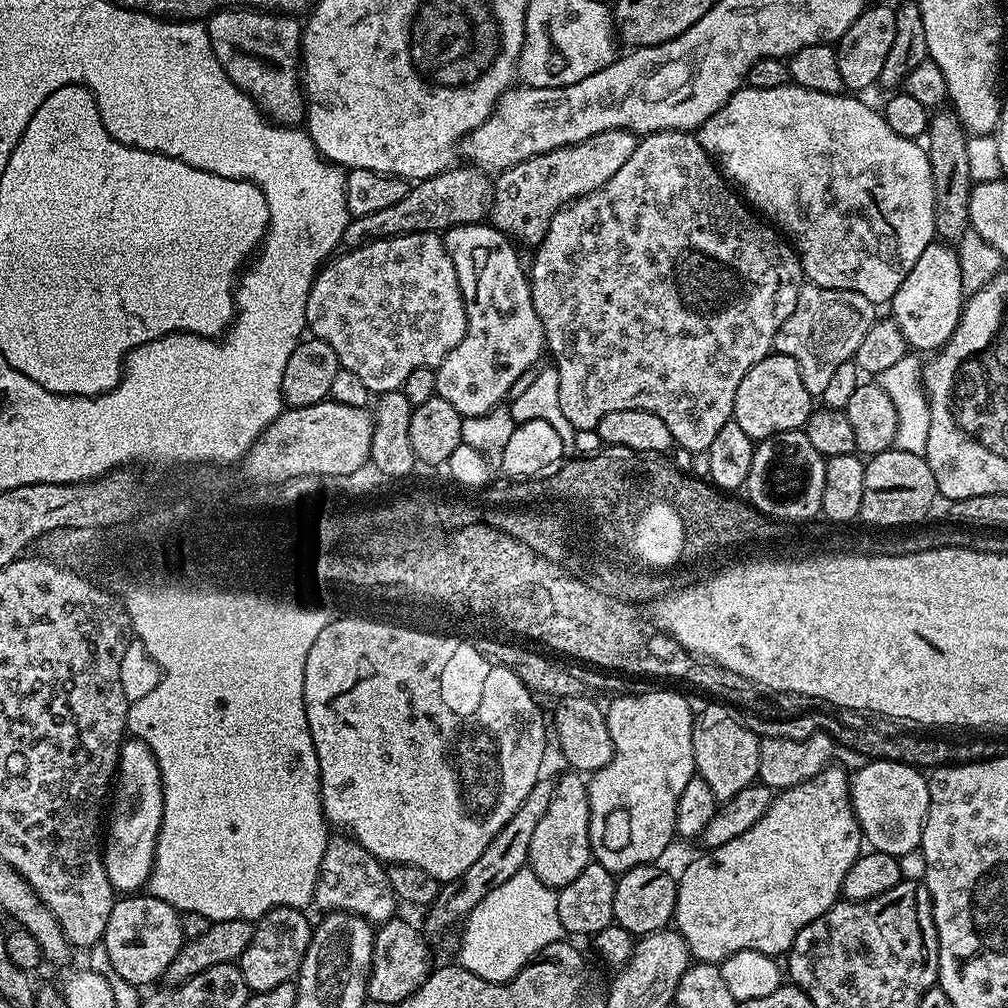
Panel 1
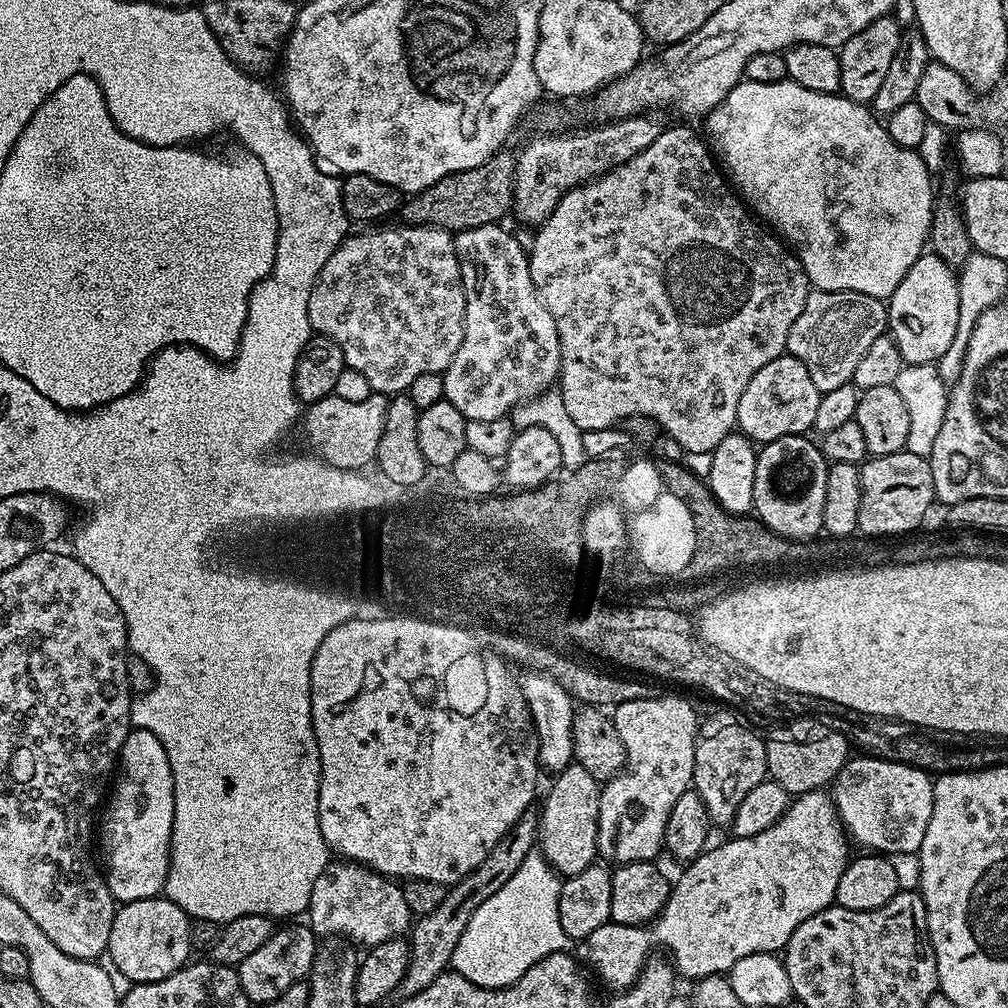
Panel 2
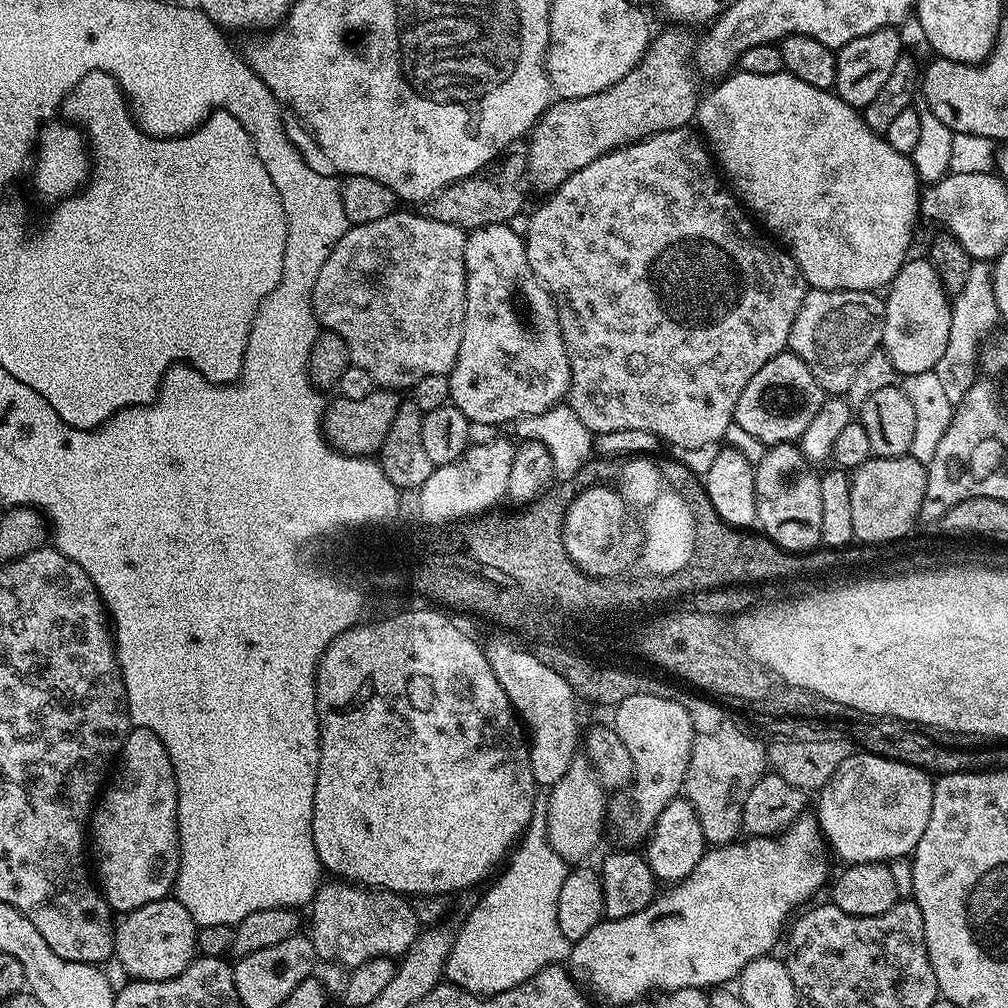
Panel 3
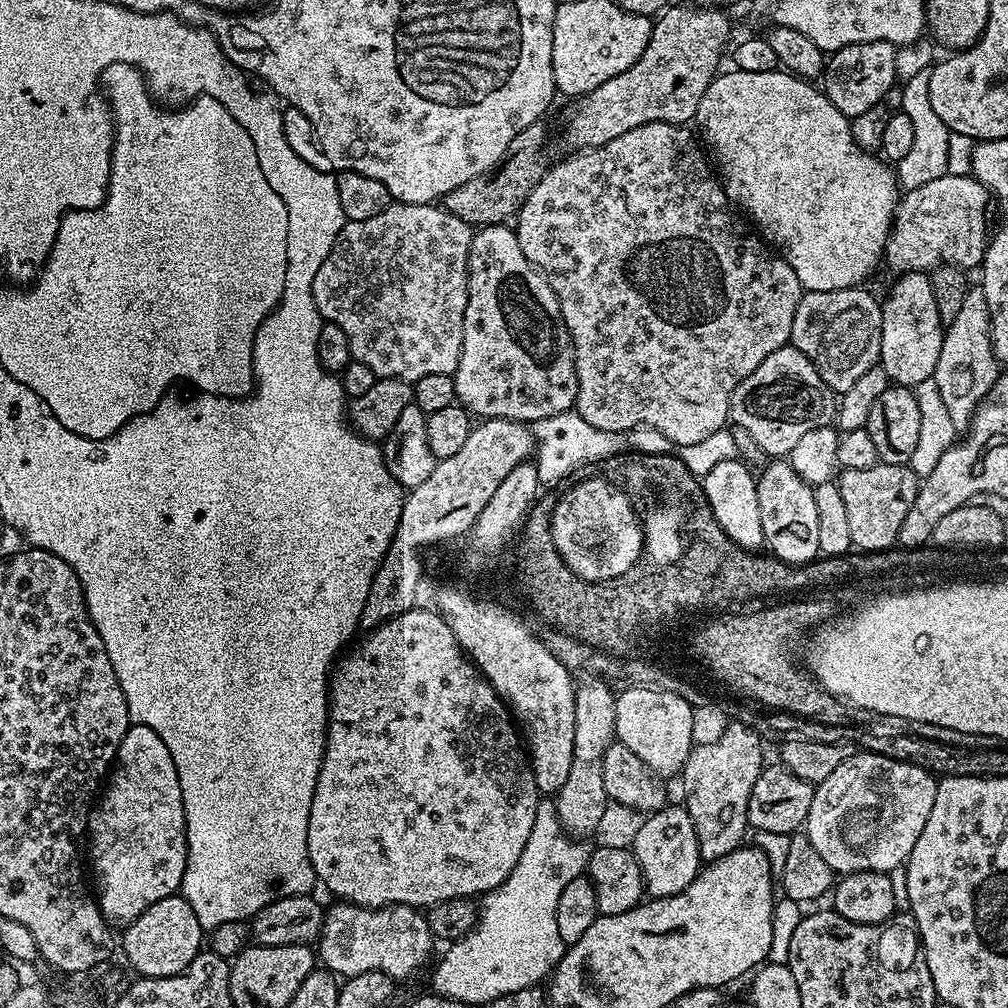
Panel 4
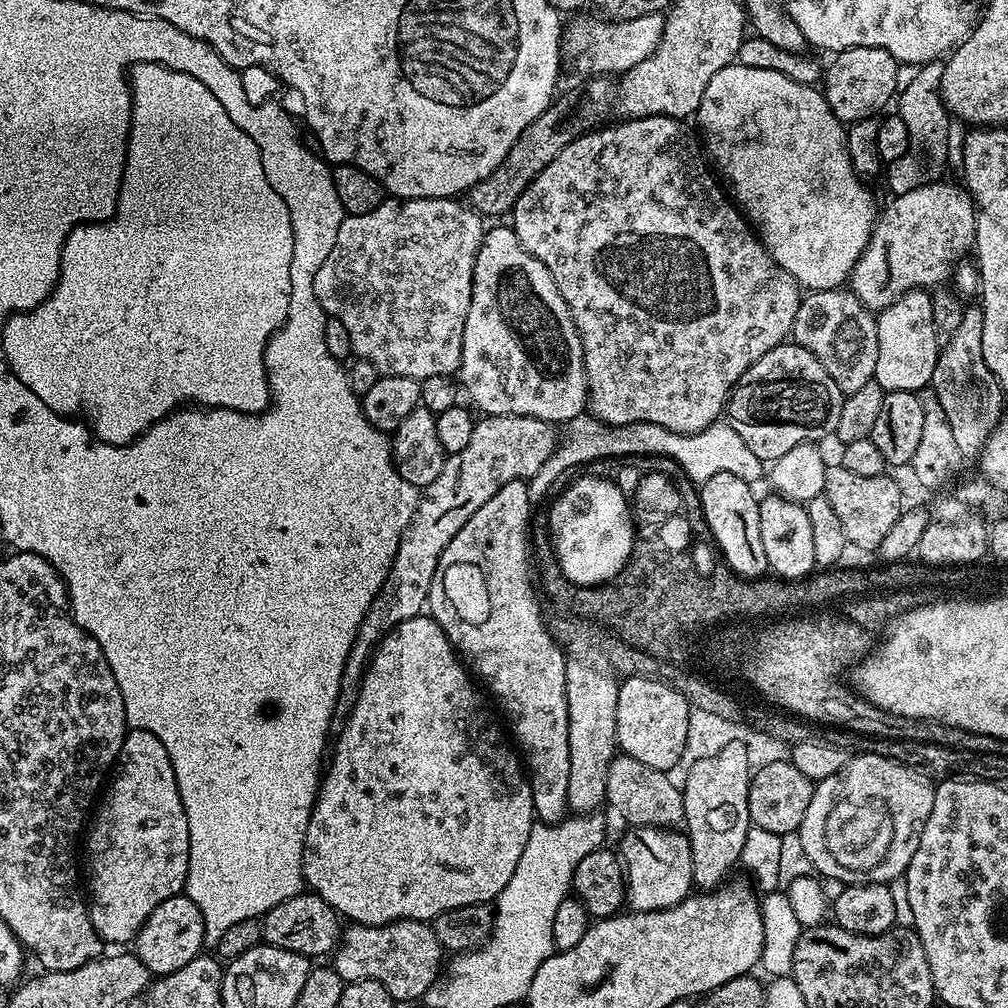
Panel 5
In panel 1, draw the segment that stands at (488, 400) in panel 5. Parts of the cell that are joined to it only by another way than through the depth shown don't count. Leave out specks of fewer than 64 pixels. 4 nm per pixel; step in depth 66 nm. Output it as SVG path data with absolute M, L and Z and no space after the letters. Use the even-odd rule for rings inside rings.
M481 222L454 225L443 233L442 239L456 267L464 304L468 307L468 333L436 369L436 395L450 402L463 418L486 415L509 399L512 388L524 380L523 376L539 362L540 355L545 355L544 326L540 315L532 316L534 302L524 304L524 285L530 282L530 276L525 265L524 268L520 265L517 245L509 237L492 227L491 223Z

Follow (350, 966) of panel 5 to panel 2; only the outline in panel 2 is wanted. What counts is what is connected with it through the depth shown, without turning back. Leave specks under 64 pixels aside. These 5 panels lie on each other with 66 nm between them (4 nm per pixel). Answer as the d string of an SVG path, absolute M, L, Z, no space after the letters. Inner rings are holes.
M332 862L318 882L314 882L306 920L317 937L343 938L353 945L364 944L365 949L370 949L387 940L403 937L409 931L414 915L406 906L403 887L395 879L381 876L363 864Z

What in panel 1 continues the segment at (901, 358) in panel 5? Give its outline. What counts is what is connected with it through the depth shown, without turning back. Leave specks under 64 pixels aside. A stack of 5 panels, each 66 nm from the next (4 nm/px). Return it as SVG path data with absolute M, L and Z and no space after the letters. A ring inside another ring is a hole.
M933 242L922 250L922 258L914 264L914 270L910 270L906 282L898 286L890 301L890 316L902 330L909 349L920 354L932 354L943 348L954 334L965 303L959 251L947 243Z

